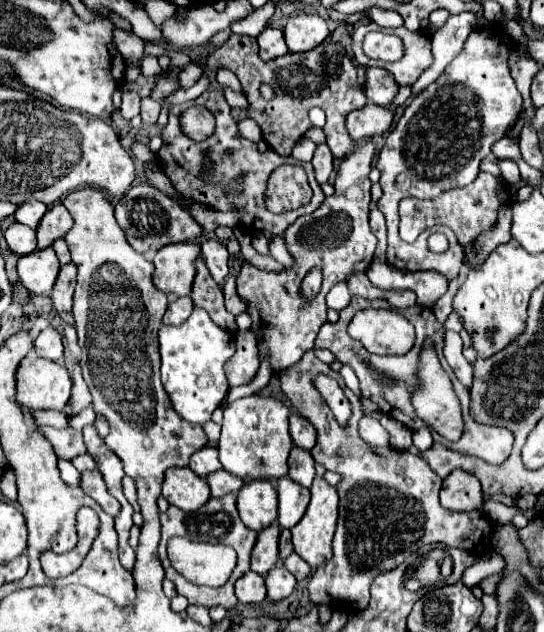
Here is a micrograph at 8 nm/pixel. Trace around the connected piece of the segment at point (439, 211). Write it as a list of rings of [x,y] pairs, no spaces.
[[[480,173],[474,183],[446,191],[436,199],[414,199],[414,197],[402,199],[400,201],[400,237],[406,243],[412,243],[424,229],[430,229],[434,225],[446,225],[456,233],[458,243],[462,247],[470,245],[480,233],[484,233],[484,229],[490,229],[498,221],[498,211],[502,201],[498,199],[496,191],[500,185],[502,185],[500,179],[496,179],[494,175]]]

